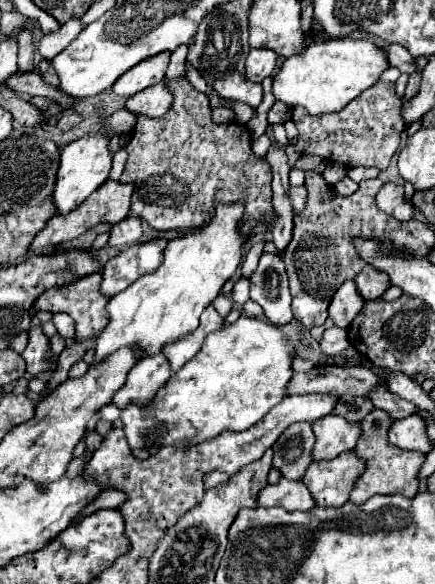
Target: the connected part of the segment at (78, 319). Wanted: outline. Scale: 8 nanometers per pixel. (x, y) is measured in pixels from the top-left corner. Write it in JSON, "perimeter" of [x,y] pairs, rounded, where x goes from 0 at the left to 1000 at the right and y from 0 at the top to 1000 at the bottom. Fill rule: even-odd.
{"perimeter":[[[205,469],[191,473],[172,483],[159,483],[149,490],[122,490],[113,497],[103,497],[103,503],[94,503],[85,510],[85,517],[76,517],[76,531],[113,531],[113,534],[154,534],[168,548],[172,548],[172,586],[191,586],[205,579],[218,579],[241,558],[246,558],[246,534],[241,534],[241,521],[251,510],[228,503],[228,486],[232,486],[232,469]]]}

